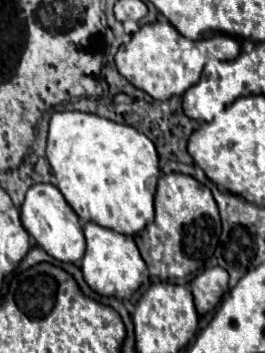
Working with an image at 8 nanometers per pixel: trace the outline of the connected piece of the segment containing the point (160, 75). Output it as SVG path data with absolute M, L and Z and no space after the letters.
M158 20L154 24L144 24L136 34L132 34L132 40L116 54L116 68L128 82L152 98L168 100L176 94L182 96L200 80L206 62L212 58L210 54L220 54L220 60L232 60L240 54L240 42L228 34L216 34L208 40L190 42L170 22Z

